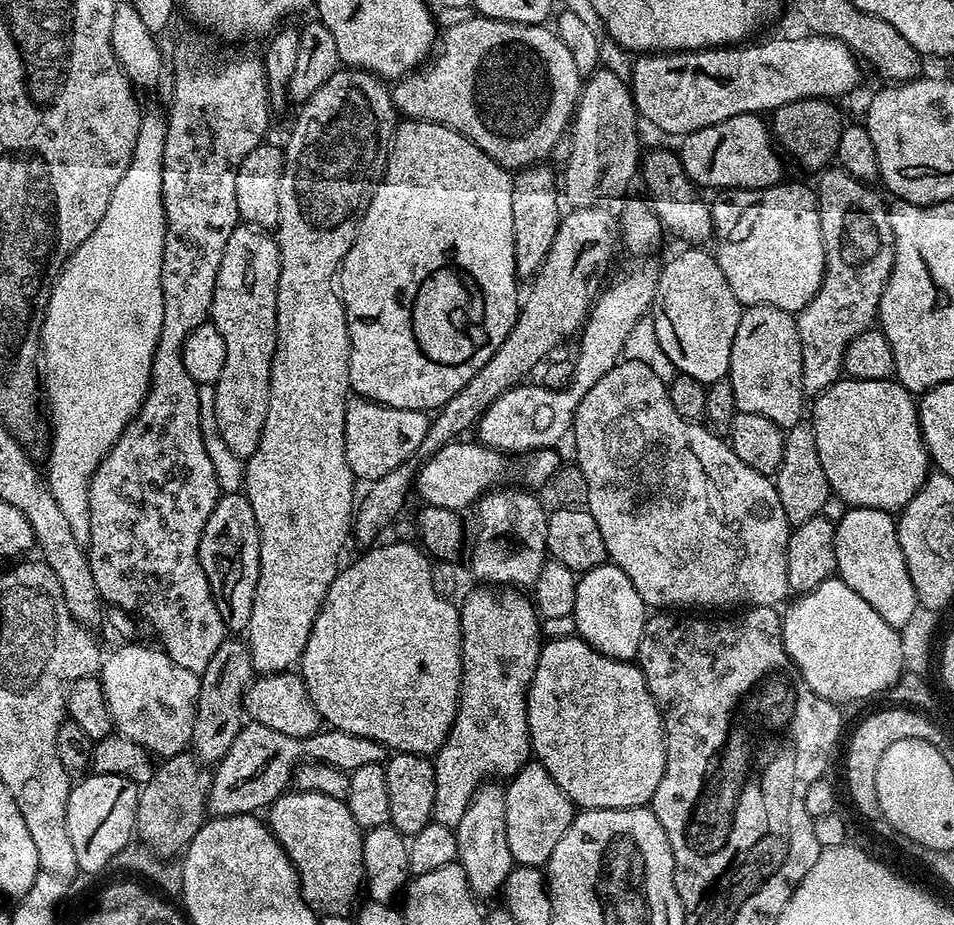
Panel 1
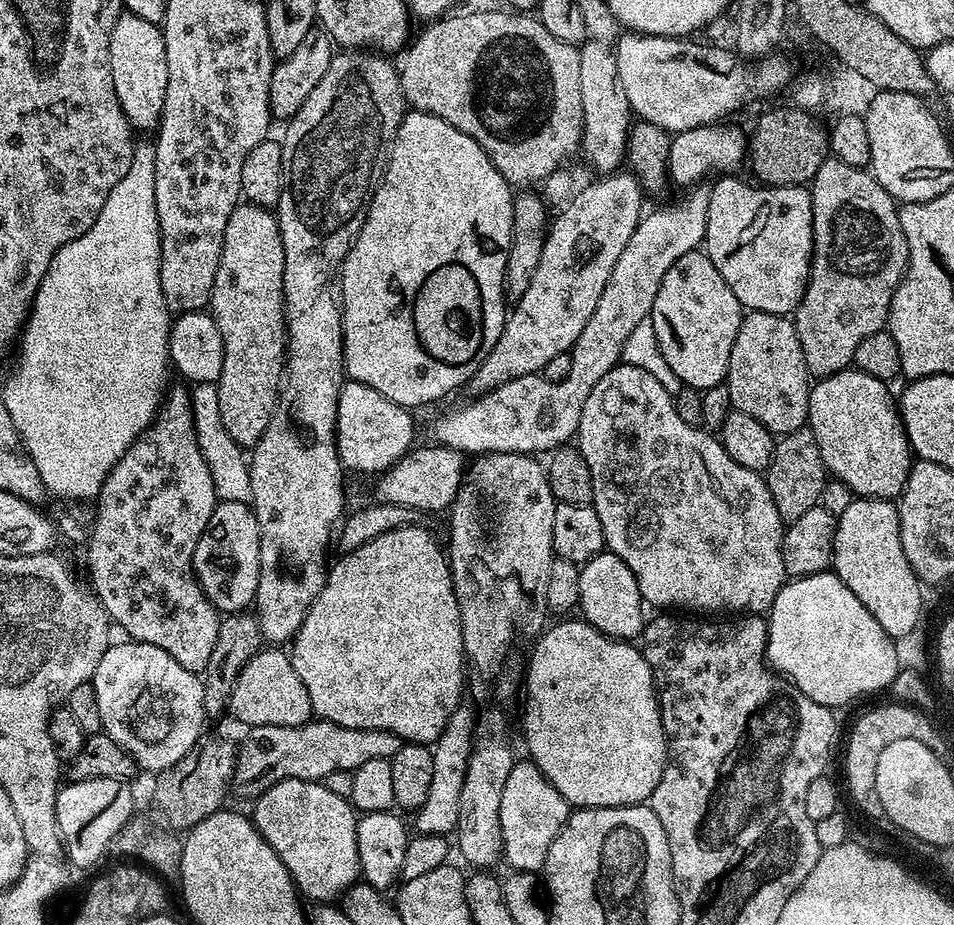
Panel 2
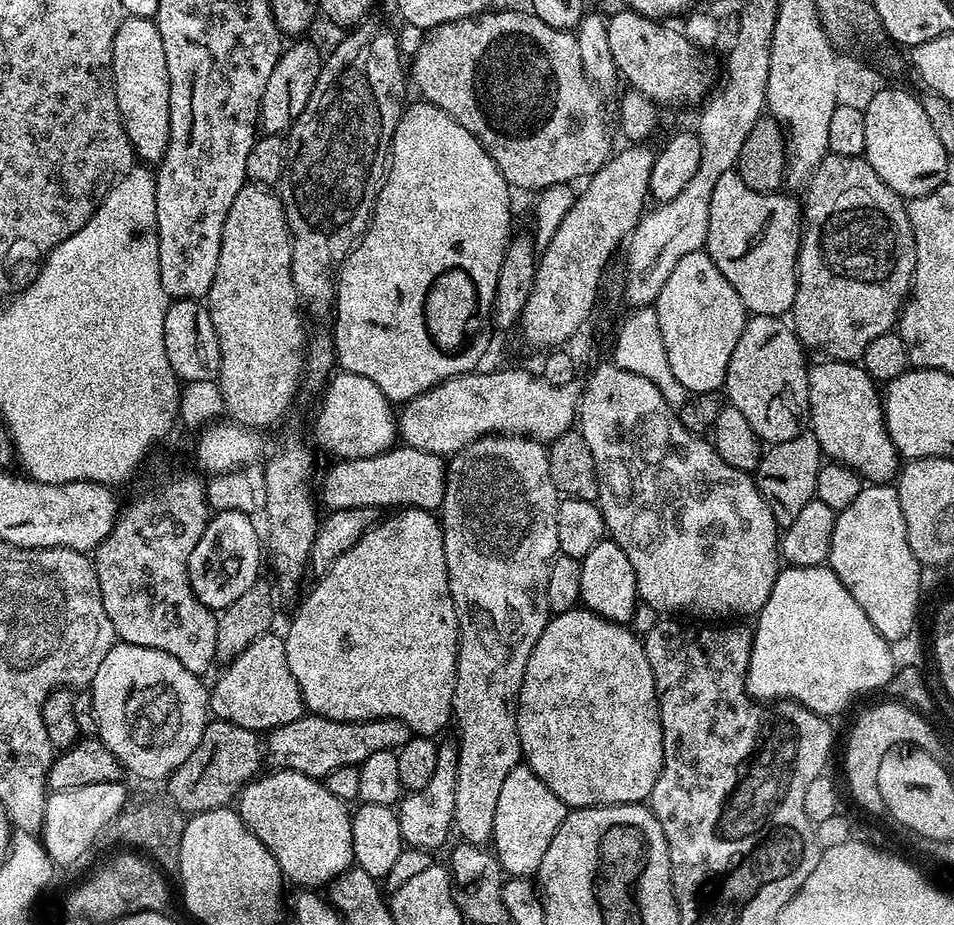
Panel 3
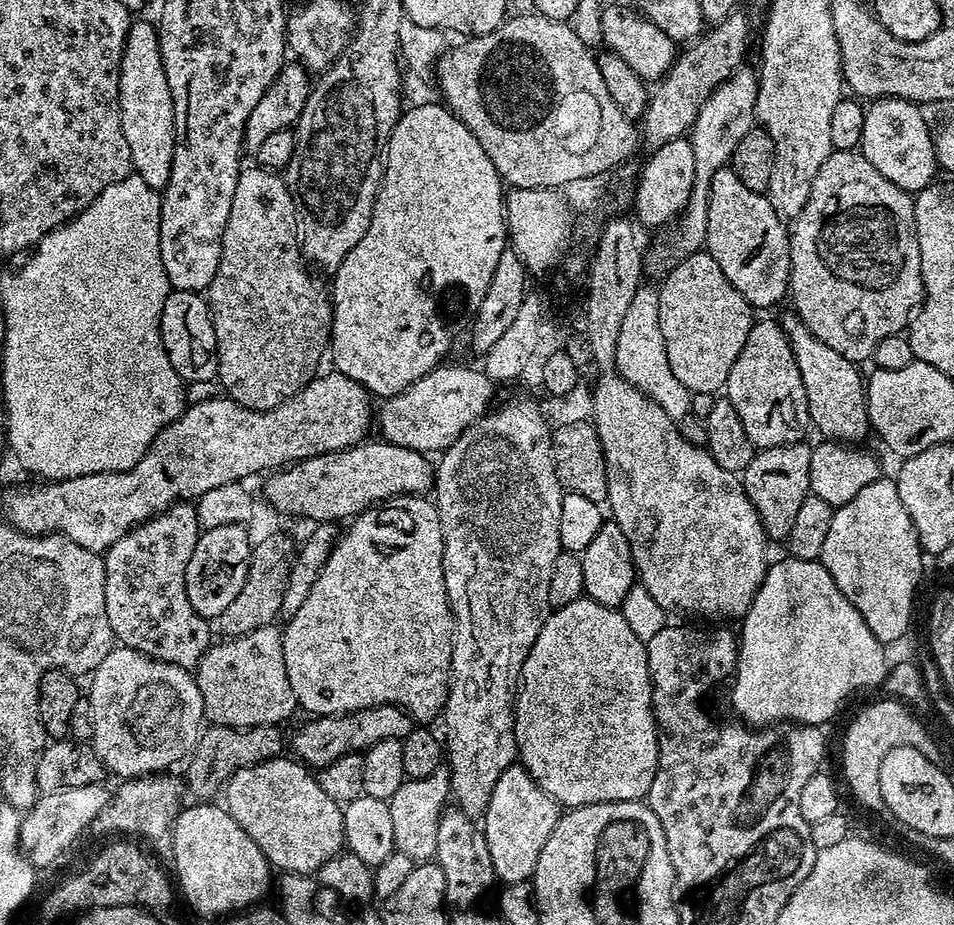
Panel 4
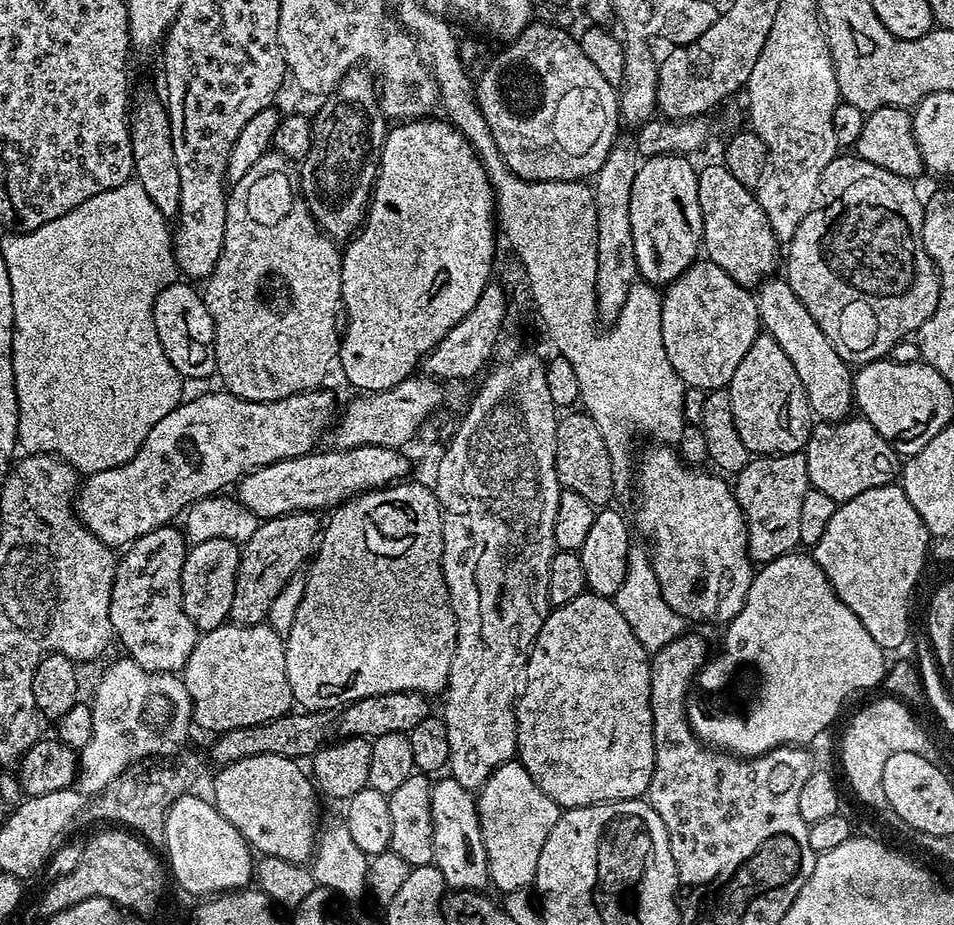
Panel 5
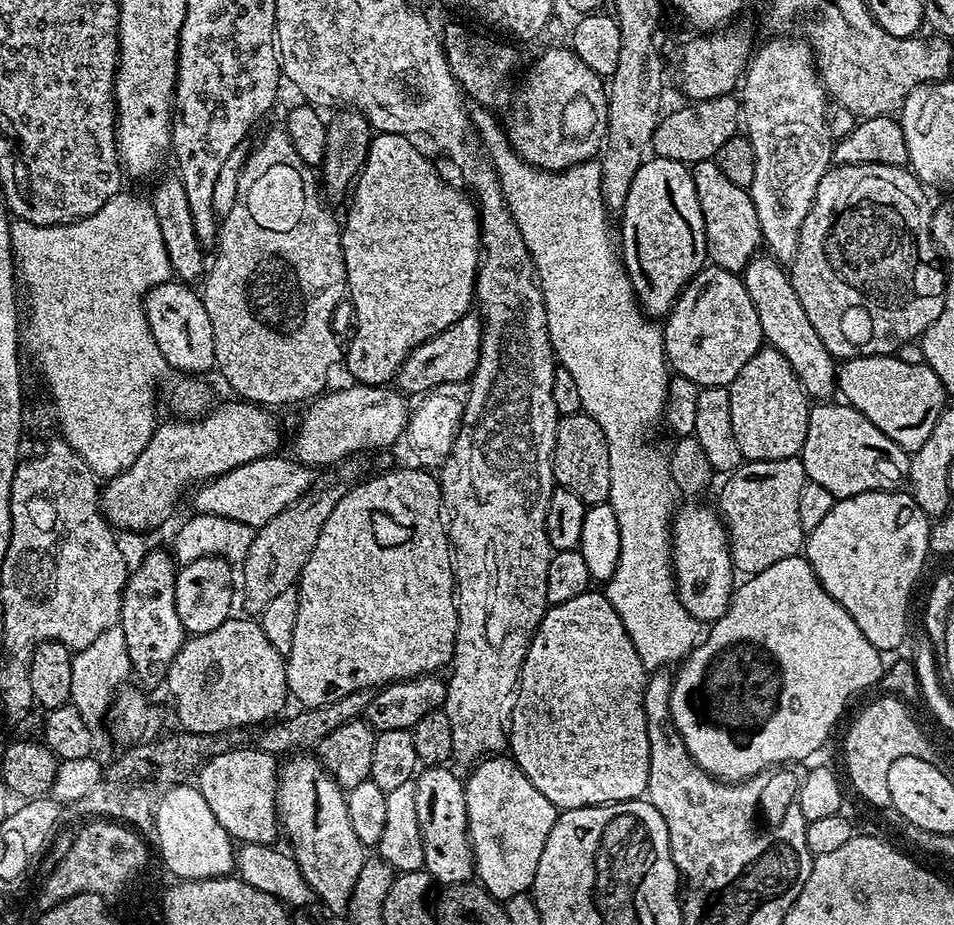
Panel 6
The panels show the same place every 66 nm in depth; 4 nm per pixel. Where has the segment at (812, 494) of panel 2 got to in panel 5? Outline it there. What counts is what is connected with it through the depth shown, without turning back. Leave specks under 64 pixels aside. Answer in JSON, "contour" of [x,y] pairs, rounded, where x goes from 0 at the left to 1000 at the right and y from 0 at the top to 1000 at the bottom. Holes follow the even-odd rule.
{"contour":[[[842,488],[819,493],[795,493],[785,496],[777,510],[770,511],[771,542],[784,570],[784,599],[800,612],[840,591],[841,543],[849,530]]]}

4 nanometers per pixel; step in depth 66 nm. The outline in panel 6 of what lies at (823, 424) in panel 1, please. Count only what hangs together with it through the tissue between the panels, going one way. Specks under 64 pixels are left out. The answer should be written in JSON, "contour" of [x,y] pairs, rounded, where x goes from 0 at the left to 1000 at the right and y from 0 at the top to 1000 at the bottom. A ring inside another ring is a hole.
{"contour":[[[794,275],[780,290],[778,302],[786,318],[786,326],[790,326],[790,335],[795,335],[795,348],[799,348],[802,369],[813,376],[816,383],[824,387],[824,391],[828,391],[832,404],[839,410],[839,416],[843,418],[843,425],[848,430],[855,435],[871,434],[878,419],[878,390],[866,378],[866,374],[862,374],[862,365],[857,365],[857,357],[853,357],[849,344],[845,344],[845,335],[841,335],[841,326],[836,326],[836,318],[832,318],[830,301],[824,293],[823,286],[809,276]]]}

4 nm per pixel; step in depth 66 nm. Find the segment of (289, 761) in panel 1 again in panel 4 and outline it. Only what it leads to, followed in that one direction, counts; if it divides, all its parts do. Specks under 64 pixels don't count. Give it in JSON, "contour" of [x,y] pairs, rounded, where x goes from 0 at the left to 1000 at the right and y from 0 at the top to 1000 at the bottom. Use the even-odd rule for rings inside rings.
{"contour":[[[397,761],[388,763],[384,768],[365,770],[361,774],[332,774],[323,776],[323,779],[310,791],[310,797],[305,797],[304,809],[309,816],[324,831],[334,832],[340,830],[352,819],[363,815],[383,814],[388,806],[396,802],[405,802],[405,798],[423,801],[431,794],[434,786],[432,773],[426,766],[415,761]]]}

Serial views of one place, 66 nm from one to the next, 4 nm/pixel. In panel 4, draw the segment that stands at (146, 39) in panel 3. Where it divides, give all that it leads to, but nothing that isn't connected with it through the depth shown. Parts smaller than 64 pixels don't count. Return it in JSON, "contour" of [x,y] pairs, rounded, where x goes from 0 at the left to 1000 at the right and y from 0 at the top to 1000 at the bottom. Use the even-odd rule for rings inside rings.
{"contour":[[[139,21],[134,27],[132,45],[126,68],[126,131],[132,158],[136,158],[138,185],[153,197],[153,201],[171,205],[178,197],[178,179],[182,175],[184,157],[184,133],[182,132],[182,110],[178,102],[178,89],[174,89],[174,76],[170,71],[168,37],[162,25]]]}

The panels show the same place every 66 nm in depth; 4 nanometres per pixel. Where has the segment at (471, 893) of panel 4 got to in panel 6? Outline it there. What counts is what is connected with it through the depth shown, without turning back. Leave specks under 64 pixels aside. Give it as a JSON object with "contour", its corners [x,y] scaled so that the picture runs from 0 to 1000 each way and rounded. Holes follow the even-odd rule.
{"contour":[[[449,828],[434,843],[438,893],[442,897],[443,942],[450,943],[454,952],[461,958],[492,955],[499,942],[495,911],[491,905],[486,843],[478,840],[472,831],[470,828]]]}

